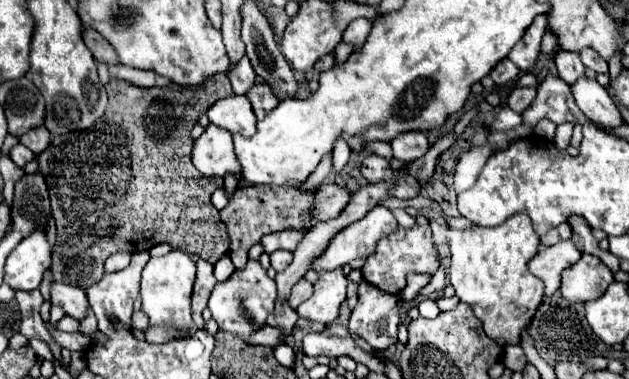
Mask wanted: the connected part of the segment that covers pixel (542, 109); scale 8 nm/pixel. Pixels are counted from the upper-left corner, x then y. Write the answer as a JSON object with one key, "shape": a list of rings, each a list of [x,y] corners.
{"shape":[[[548,76],[538,84],[538,96],[522,114],[522,122],[532,130],[540,118],[548,118],[554,124],[584,124],[586,116],[580,112],[572,98],[572,90],[564,80]]]}

